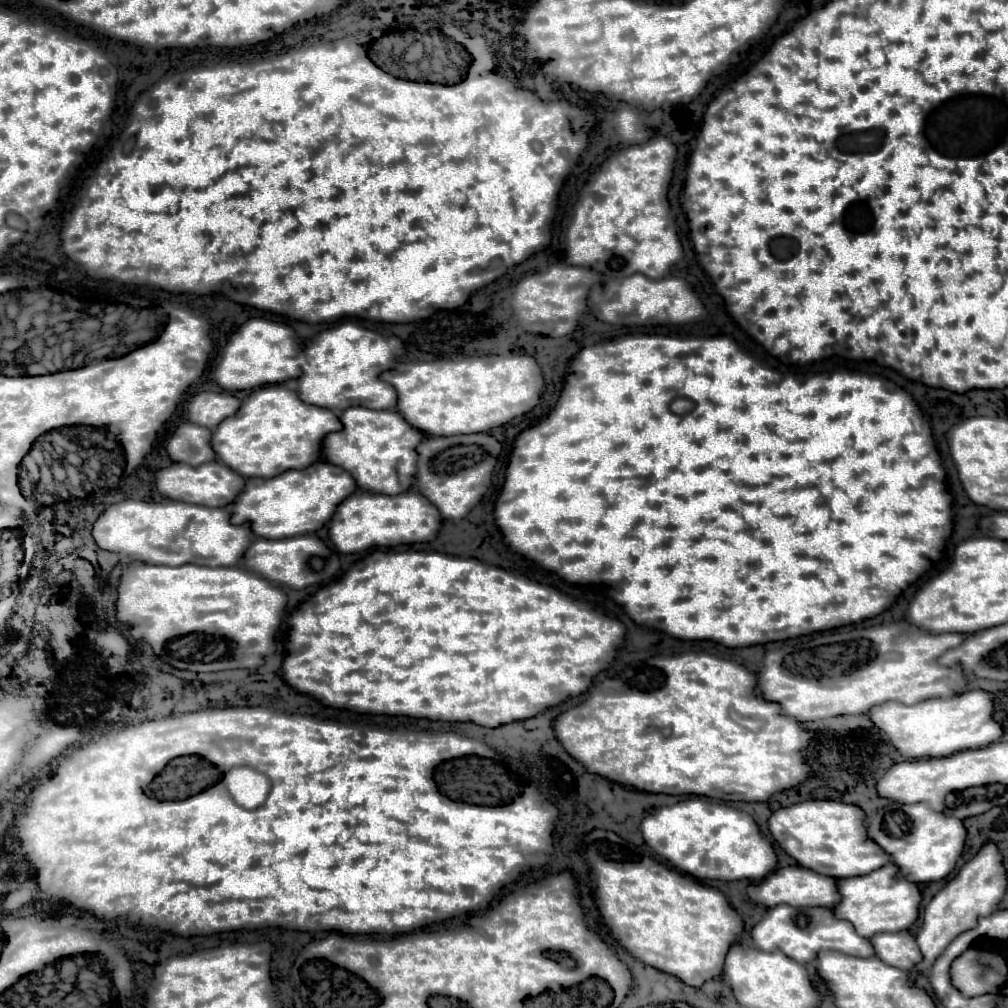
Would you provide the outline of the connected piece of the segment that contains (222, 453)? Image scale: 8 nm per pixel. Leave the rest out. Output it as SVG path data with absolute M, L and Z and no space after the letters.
M267 385L257 391L253 391L239 407L239 411L233 417L227 417L221 421L213 435L211 435L211 447L215 451L215 457L233 469L235 473L243 477L277 477L279 473L287 469L305 469L311 463L315 463L321 457L321 439L331 433L339 431L341 423L337 415L329 409L321 409L315 405L303 403L295 391L285 389L281 385Z

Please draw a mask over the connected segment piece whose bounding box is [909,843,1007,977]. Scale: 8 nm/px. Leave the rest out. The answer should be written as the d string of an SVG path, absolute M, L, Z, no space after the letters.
M989 843L985 845L975 859L967 861L961 871L957 873L957 877L953 881L949 881L925 907L923 911L923 923L915 935L915 941L921 949L923 959L913 967L909 977L917 977L923 975L925 971L929 971L929 967L933 965L933 961L937 957L943 955L943 951L947 949L947 945L961 933L975 929L979 915L987 913L991 915L997 907L997 903L1001 901L1003 893L1007 887L1007 879L1005 879L1005 869L1001 865L1001 855L997 845Z

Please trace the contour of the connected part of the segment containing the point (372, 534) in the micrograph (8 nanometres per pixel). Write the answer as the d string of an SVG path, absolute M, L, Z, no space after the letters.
M355 491L337 507L335 515L331 517L329 539L333 549L339 553L361 553L377 547L431 541L439 531L439 525L439 511L417 491L407 491L401 495L373 495L365 491Z

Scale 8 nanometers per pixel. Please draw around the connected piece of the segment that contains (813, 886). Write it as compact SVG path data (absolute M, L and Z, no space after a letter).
M799 865L775 869L769 873L761 883L749 885L747 895L753 903L775 907L775 905L791 905L791 907L831 907L835 901L839 901L839 893L835 893L835 879L823 877L811 869L803 869Z

